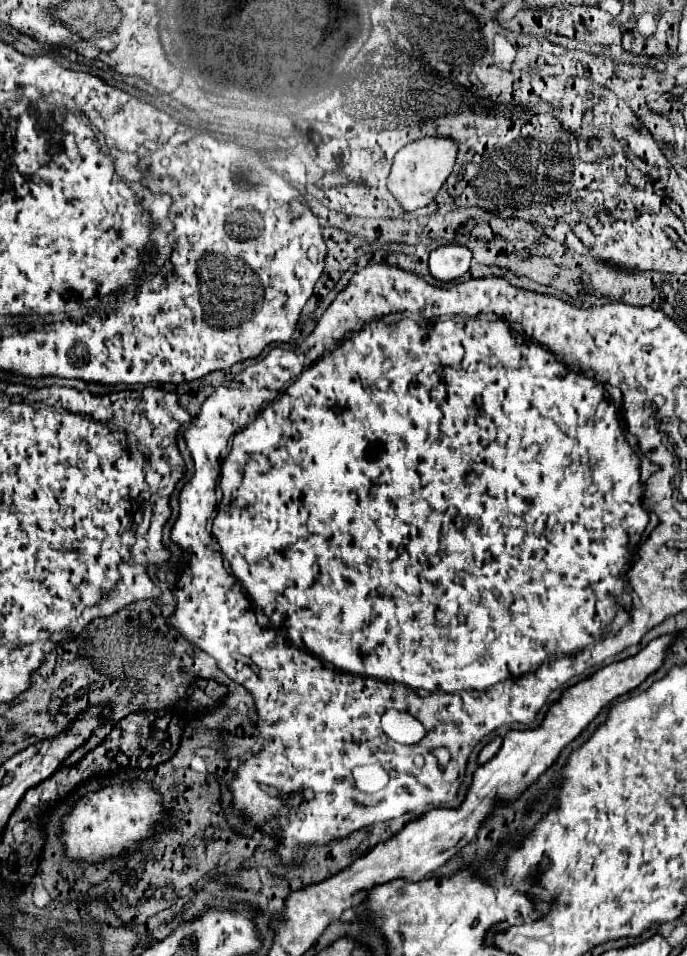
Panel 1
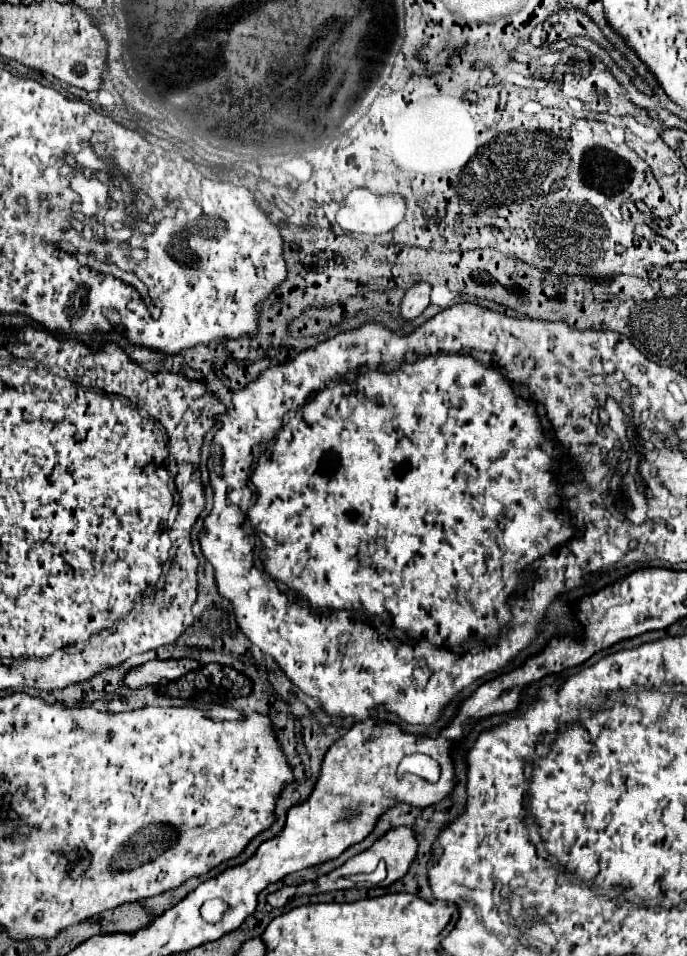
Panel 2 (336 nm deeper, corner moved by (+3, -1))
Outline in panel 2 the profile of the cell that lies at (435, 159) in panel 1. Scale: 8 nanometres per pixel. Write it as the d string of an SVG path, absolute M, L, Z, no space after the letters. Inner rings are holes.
M365 188L353 190L335 220L349 234L385 234L405 216L405 200L401 196L377 196Z

